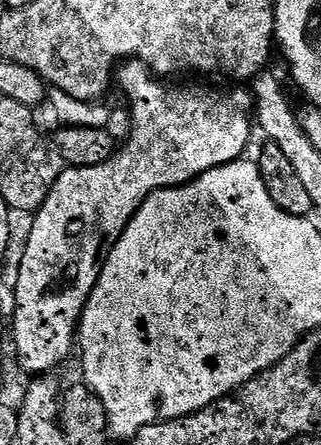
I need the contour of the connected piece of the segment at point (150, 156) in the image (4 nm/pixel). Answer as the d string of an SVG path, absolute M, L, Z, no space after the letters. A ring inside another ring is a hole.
M127 59L117 67L116 82L127 92L130 100L132 130L128 140L104 164L78 169L65 167L64 172L51 181L44 204L35 211L32 226L26 234L26 238L34 238L34 246L50 246L50 250L30 250L30 254L34 254L34 262L42 262L42 266L34 266L34 262L18 262L16 268L42 270L42 278L54 286L54 294L74 294L74 298L78 298L78 306L83 307L92 291L86 290L86 282L74 290L74 282L66 282L66 278L90 278L90 274L86 274L90 266L102 267L105 259L90 258L90 254L94 254L98 246L113 247L140 204L152 192L183 186L214 167L241 159L250 140L250 126L252 130L253 95L247 89L234 88L238 90L222 92L202 86L174 88L154 77L149 67L138 59Z

